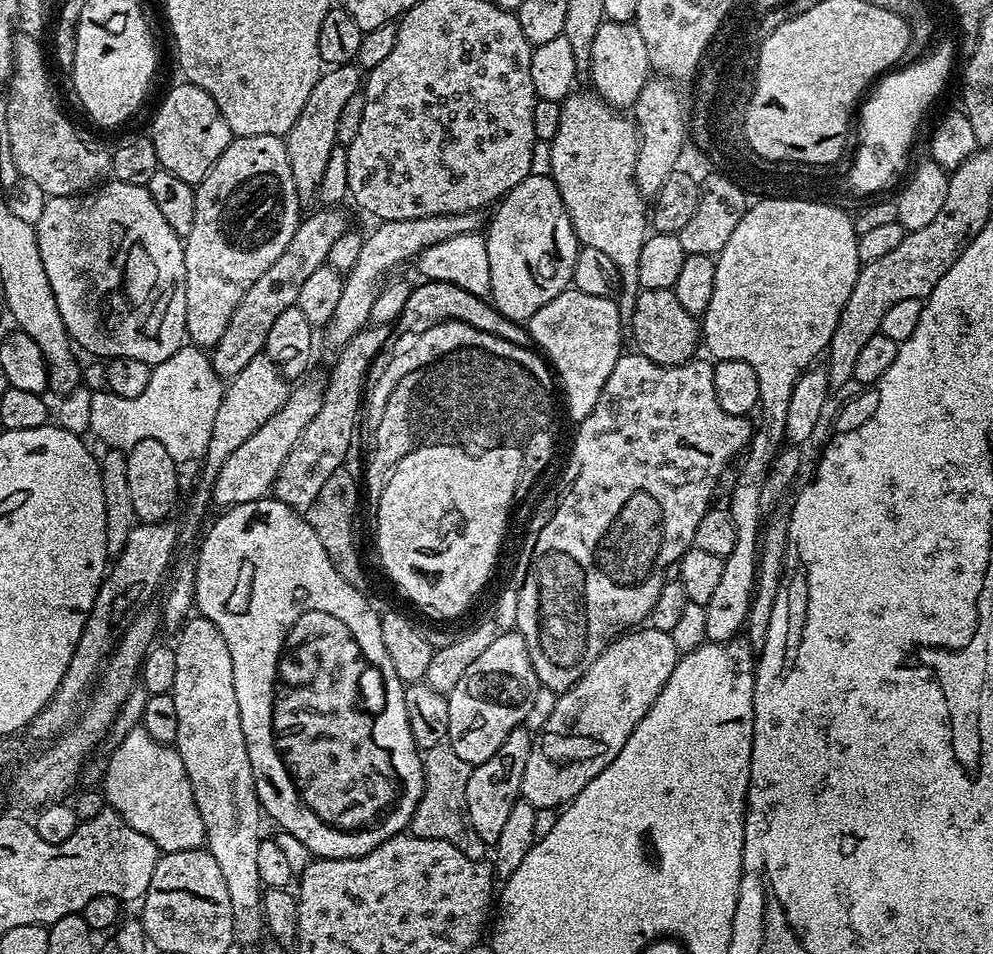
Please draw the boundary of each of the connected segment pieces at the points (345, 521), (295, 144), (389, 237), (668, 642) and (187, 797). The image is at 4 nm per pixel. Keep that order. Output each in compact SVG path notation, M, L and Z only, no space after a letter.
M344 468L334 470L334 474L330 474L330 479L323 484L318 498L314 498L308 508L306 519L314 534L318 534L330 562L334 562L334 570L338 570L338 574L342 574L342 578L350 582L350 586L365 591L368 580L360 552L356 549L356 528L352 525L352 515L356 512L356 503L359 502L360 496L362 500L362 488L358 480L351 477Z
M355 63L329 67L321 75L314 90L310 90L310 98L306 98L306 106L302 106L298 122L290 126L284 145L290 158L290 170L294 170L294 186L298 190L298 202L305 209L312 210L317 207L322 174L326 171L330 150L336 144L338 117L342 115L346 102L350 102L350 98L354 98L354 94L361 91L361 88L362 72Z
M463 212L462 214L436 214L426 218L410 218L409 220L386 220L377 223L376 229L369 236L362 239L362 250L358 254L358 262L343 277L341 298L334 309L327 327L323 329L324 340L332 347L339 350L354 338L370 321L370 306L374 306L374 298L380 293L381 281L385 279L391 268L402 263L403 260L411 261L419 256L424 248L434 246L438 242L446 242L446 238L458 238L458 234L480 232L482 228L480 212Z
M640 626L616 637L604 653L586 670L586 674L573 688L561 692L554 702L554 714L535 737L530 758L526 758L526 774L522 774L521 797L538 808L555 808L567 805L586 787L626 746L630 734L642 722L642 718L654 706L658 694L666 686L678 659L671 632L663 632L651 626Z
M137 726L111 751L102 772L102 793L109 809L150 838L161 853L203 847L205 826L193 800L189 775L175 747L158 743L142 726Z

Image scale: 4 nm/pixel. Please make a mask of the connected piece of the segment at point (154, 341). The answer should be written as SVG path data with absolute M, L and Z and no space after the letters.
M121 180L104 182L95 190L74 196L50 196L43 201L44 209L40 217L34 220L38 250L42 254L42 266L46 266L46 278L50 278L50 290L54 290L54 298L58 302L58 314L62 314L64 328L77 345L80 344L88 352L105 352L105 357L125 356L138 358L138 362L150 365L162 363L186 344L186 262L181 237L170 230L166 218L162 218L158 206L154 206L154 198L150 198L147 187L124 184Z

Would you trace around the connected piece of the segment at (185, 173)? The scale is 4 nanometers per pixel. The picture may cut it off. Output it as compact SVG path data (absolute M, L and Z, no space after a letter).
M187 82L179 83L165 94L152 120L150 135L154 150L158 150L161 168L182 178L182 182L195 186L203 182L234 137L230 126L226 126L226 118L222 118L214 98L210 98L206 90Z

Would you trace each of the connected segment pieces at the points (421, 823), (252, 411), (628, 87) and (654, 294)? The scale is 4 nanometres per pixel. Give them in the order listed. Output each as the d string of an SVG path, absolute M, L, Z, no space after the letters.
M445 742L438 746L430 746L422 756L424 762L424 793L412 815L411 835L418 838L434 838L442 842L450 842L466 858L483 860L486 846L482 838L470 826L470 814L466 810L466 782L470 782L473 765L462 762L458 754L454 754L452 745Z
M264 354L255 356L238 375L231 377L224 389L223 398L212 425L212 435L210 435L207 452L202 459L201 466L203 466L198 479L212 485L230 454L238 450L251 434L262 426L263 422L274 416L285 404L289 391L287 379Z
M609 19L598 26L598 34L594 36L594 46L590 50L590 64L591 87L596 95L617 110L628 110L635 105L638 94L642 94L642 86L646 86L653 71L646 41L642 39L636 23Z
M643 289L636 297L634 318L632 319L634 338L631 343L641 356L650 358L650 362L658 362L662 366L686 364L697 355L696 347L702 344L702 328L697 317L690 315L678 302L675 291Z

